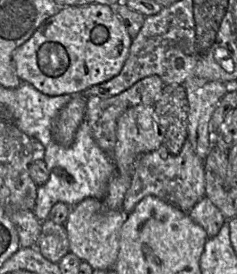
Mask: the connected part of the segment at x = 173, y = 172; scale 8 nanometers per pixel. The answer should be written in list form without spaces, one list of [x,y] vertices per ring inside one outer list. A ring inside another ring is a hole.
[[[186,139],[181,151],[173,155],[166,147],[141,155],[134,164],[131,185],[126,192],[123,210],[129,214],[145,196],[155,196],[189,214],[193,206],[206,196],[204,160]]]

